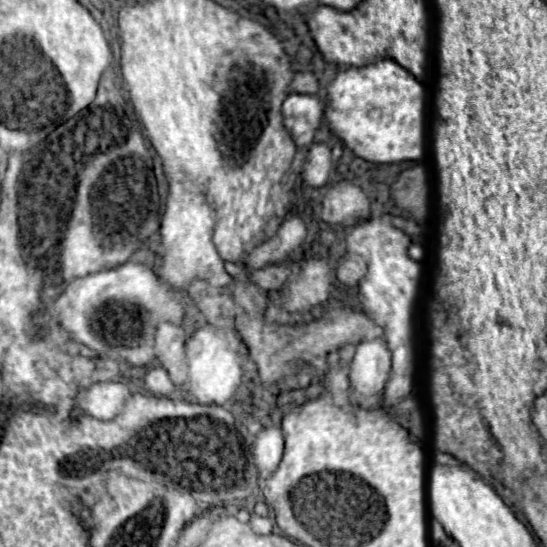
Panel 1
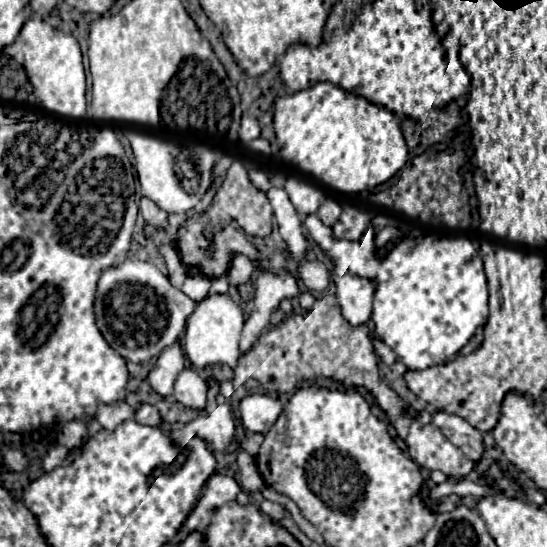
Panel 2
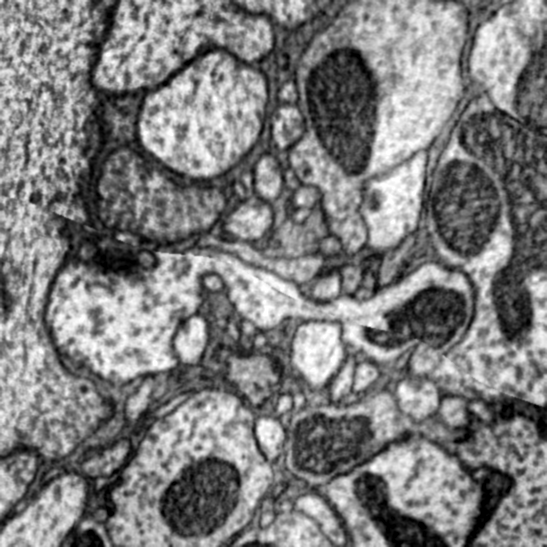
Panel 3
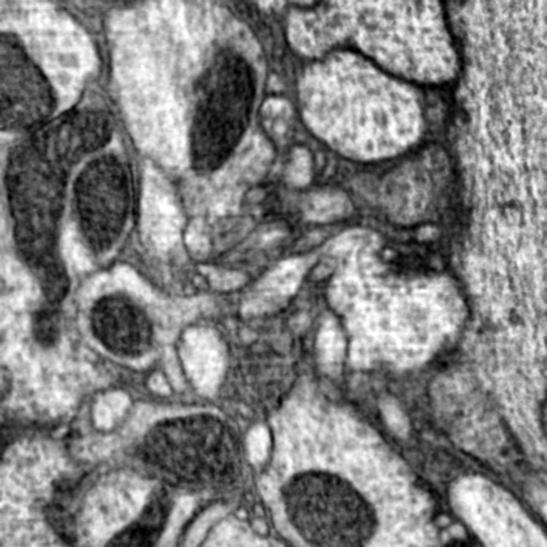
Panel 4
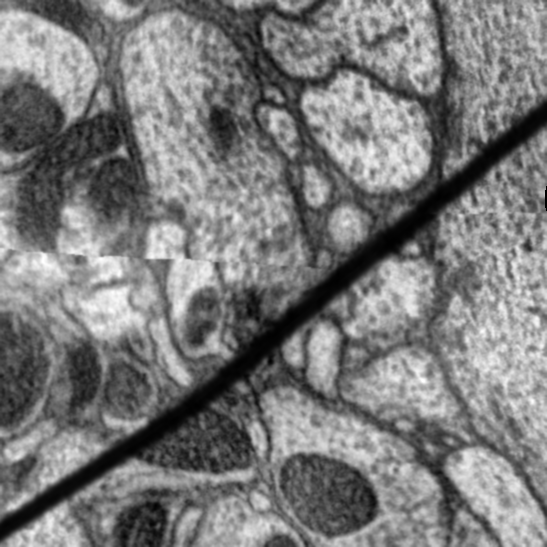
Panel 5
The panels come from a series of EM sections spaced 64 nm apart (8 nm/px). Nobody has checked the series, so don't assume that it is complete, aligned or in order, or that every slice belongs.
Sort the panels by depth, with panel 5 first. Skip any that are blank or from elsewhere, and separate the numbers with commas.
5, 1, 4, 3, 2

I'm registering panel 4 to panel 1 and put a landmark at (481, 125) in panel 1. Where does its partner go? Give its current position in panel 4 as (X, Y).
(501, 117)

